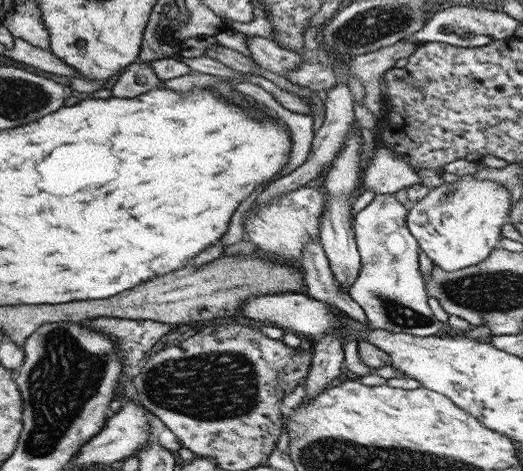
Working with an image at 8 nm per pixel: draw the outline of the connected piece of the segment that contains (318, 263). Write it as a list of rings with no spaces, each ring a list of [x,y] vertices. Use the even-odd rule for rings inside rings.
[[[311,240],[310,243],[304,245],[300,265],[306,273],[306,293],[334,306],[358,323],[369,326],[364,310],[351,298],[333,274],[319,240]]]

